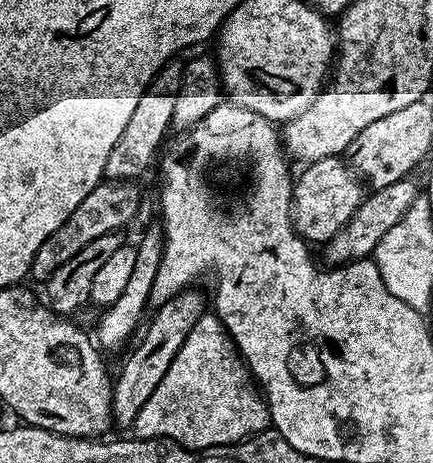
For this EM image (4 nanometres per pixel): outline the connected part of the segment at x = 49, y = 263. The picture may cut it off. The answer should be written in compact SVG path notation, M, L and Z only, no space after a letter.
M104 180L94 187L90 196L86 196L86 200L82 200L82 204L78 204L78 208L70 212L70 216L66 216L66 224L62 224L62 228L56 229L50 236L46 236L46 240L42 240L42 248L34 252L30 271L31 281L47 283L48 278L54 276L54 272L58 272L58 268L62 268L66 260L78 256L78 252L82 252L82 248L86 248L90 240L98 240L98 236L115 234L123 231L123 226L130 225L140 210L140 190L136 185L137 183L132 180Z

